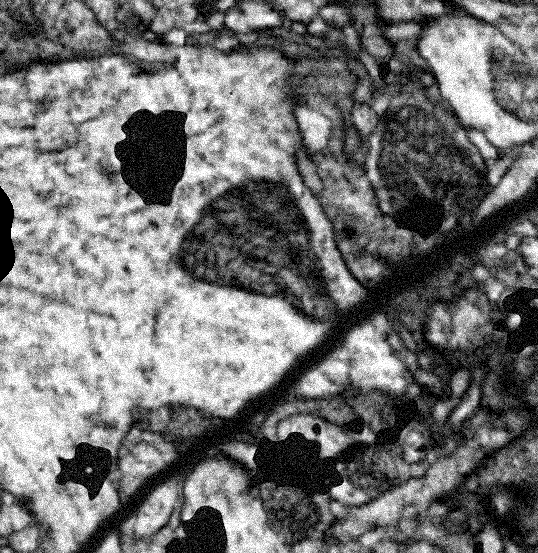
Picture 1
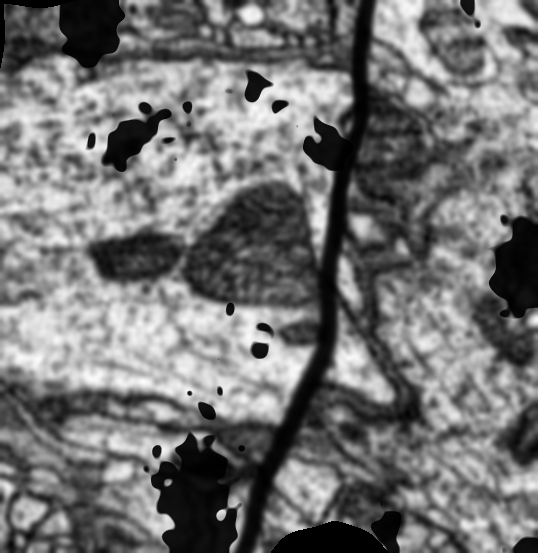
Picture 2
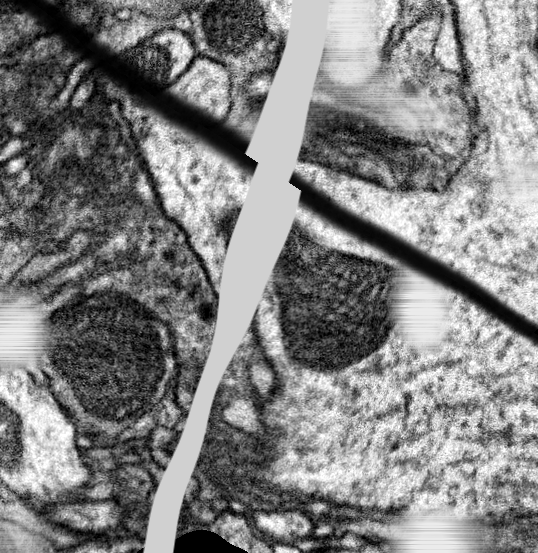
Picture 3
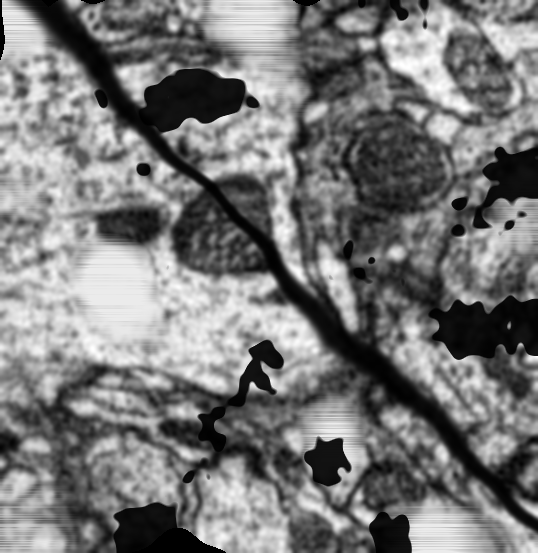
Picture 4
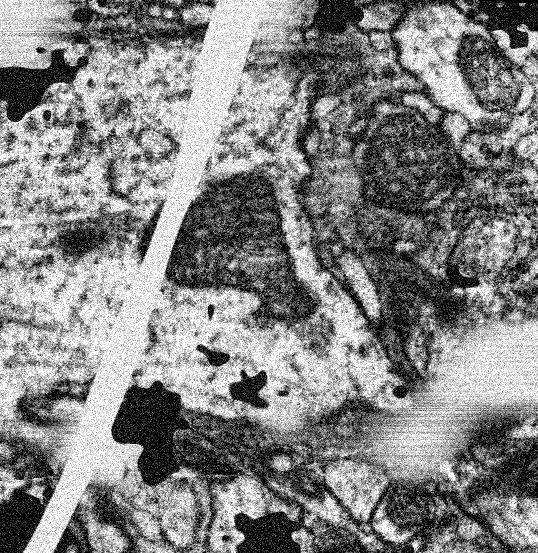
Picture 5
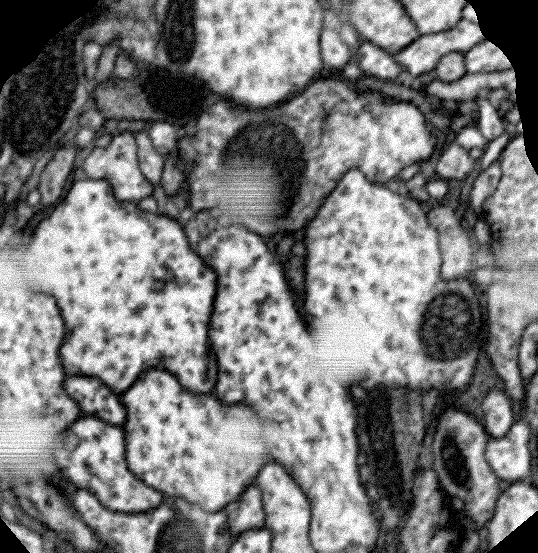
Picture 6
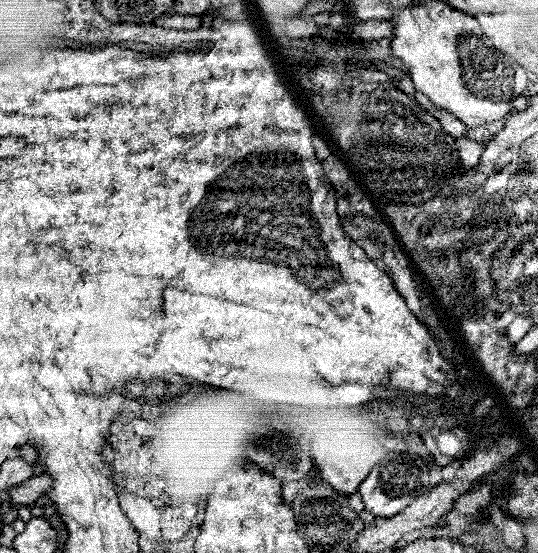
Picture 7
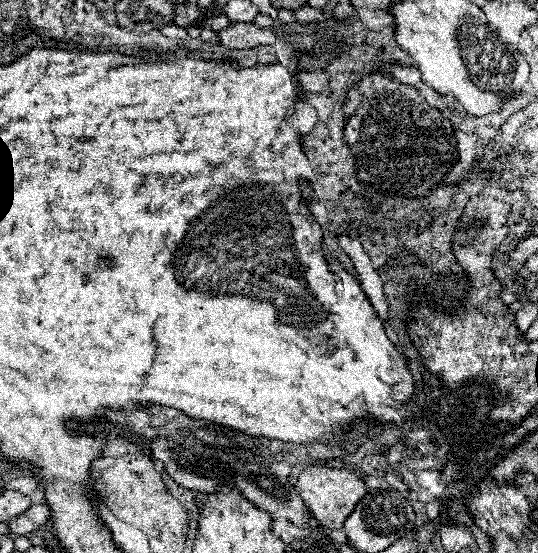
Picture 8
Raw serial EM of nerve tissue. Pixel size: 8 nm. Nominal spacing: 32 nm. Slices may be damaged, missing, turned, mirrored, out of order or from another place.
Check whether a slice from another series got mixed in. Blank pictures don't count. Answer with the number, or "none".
6

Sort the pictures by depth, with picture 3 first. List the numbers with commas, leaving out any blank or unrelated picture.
3, 1, 7, 8, 5, 4, 2

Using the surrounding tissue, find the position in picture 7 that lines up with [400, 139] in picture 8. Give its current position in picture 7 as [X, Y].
[398, 146]

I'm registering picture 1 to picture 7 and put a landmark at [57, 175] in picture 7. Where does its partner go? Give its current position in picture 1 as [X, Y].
[59, 186]

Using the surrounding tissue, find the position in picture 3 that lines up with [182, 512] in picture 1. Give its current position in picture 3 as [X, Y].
[388, 41]

